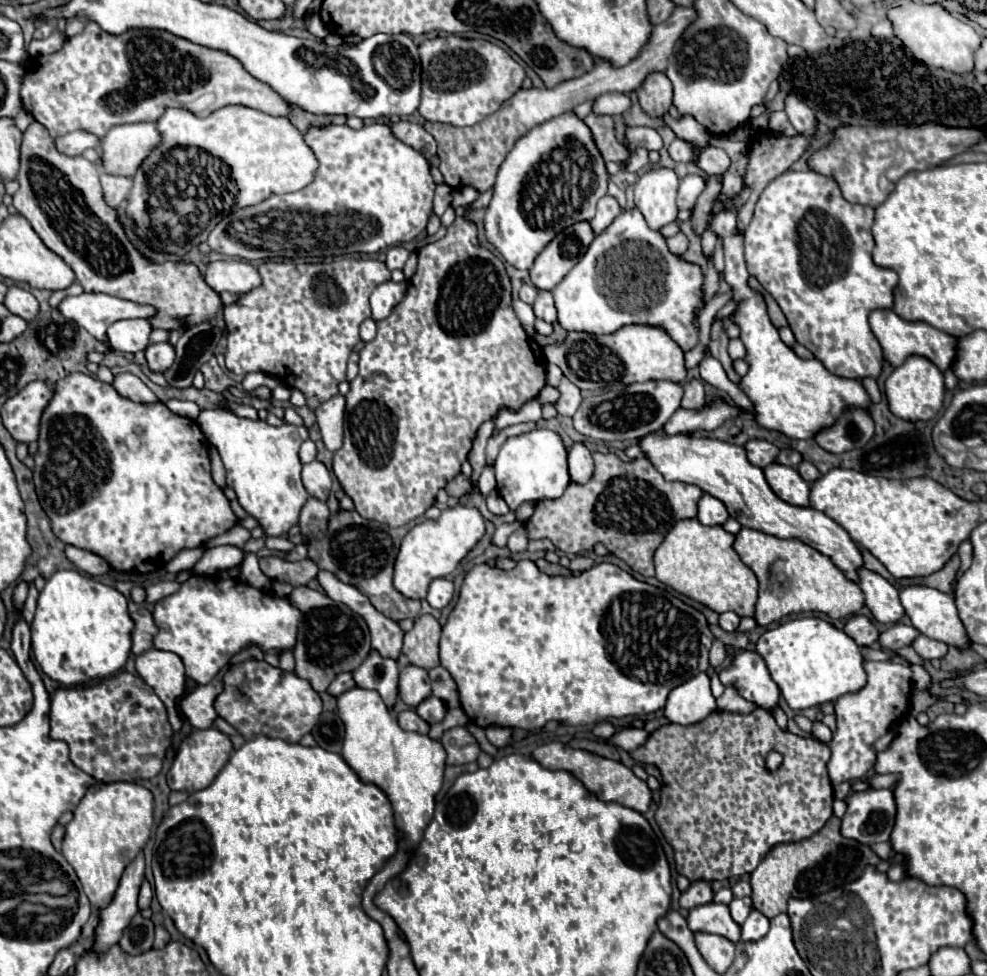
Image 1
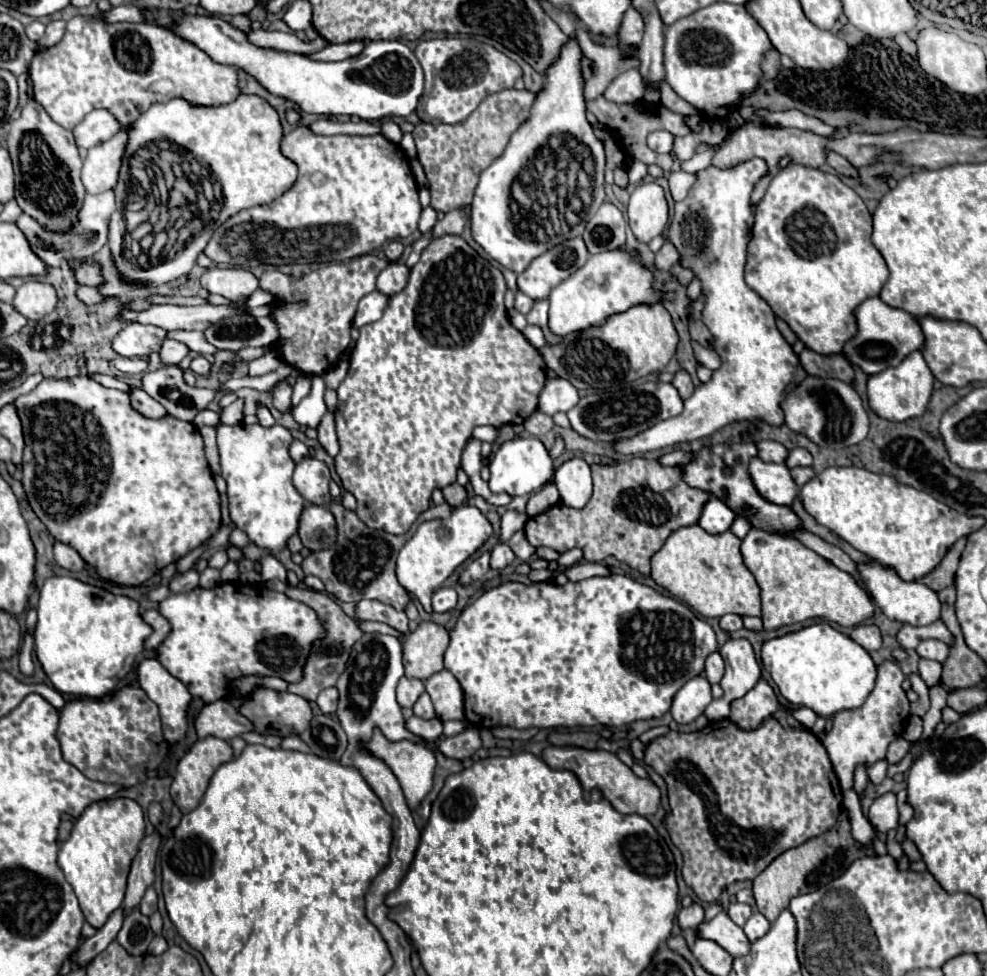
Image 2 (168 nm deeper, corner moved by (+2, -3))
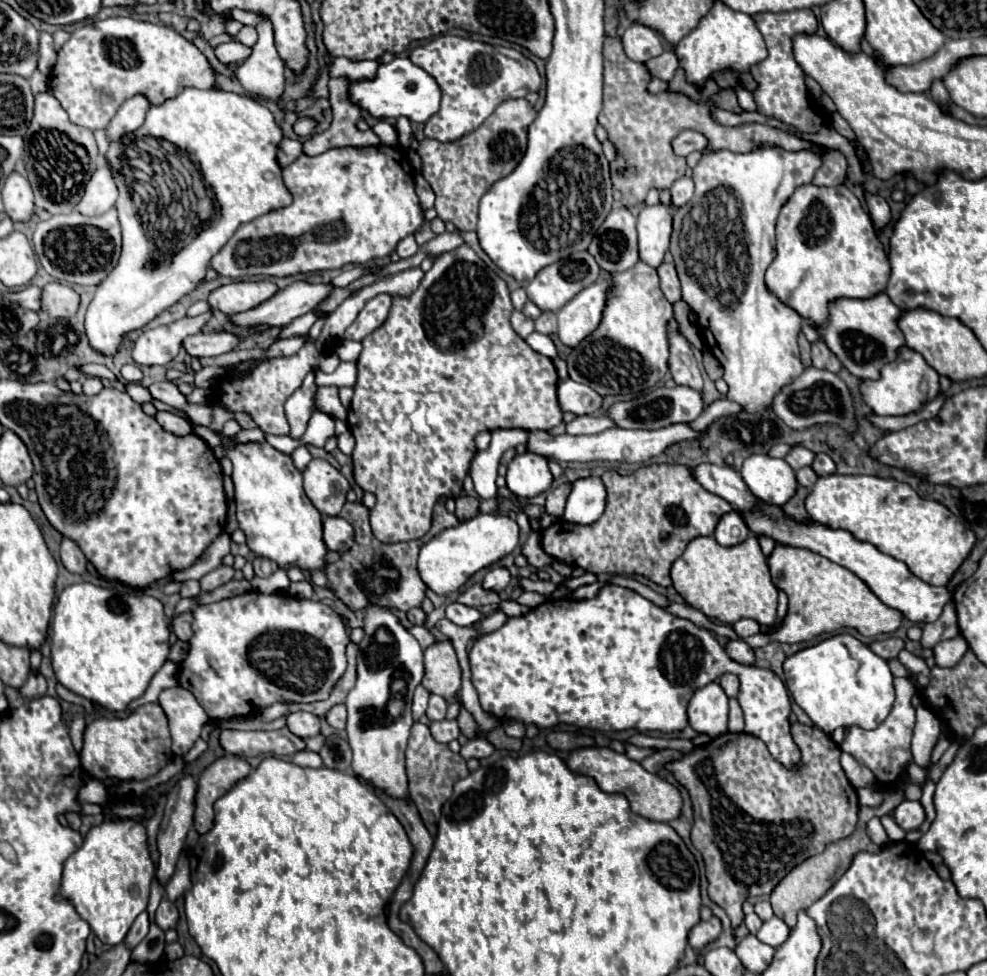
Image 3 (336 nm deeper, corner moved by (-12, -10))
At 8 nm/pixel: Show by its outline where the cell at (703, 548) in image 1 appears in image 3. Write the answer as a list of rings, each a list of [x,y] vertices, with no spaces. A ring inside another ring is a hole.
[[[753,534],[737,546],[721,546],[713,536],[691,540],[683,556],[673,562],[671,578],[673,588],[689,606],[721,624],[733,626],[741,618],[751,618],[771,626],[777,618],[777,588],[771,582],[767,558]]]

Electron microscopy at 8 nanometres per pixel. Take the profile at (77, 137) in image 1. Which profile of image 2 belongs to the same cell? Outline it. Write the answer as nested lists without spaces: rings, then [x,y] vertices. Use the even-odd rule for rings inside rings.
[[[97,109],[97,111],[91,111],[91,113],[73,129],[73,137],[75,137],[77,147],[91,149],[91,147],[101,145],[103,141],[111,139],[119,129],[121,129],[121,125],[115,121],[115,117],[113,117],[109,111]]]

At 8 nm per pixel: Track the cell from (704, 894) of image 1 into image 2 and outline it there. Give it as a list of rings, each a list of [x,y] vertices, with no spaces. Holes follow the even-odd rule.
[[[693,903],[689,907],[681,907],[681,911],[677,915],[681,929],[695,929],[703,919],[705,919],[705,911],[699,903]]]

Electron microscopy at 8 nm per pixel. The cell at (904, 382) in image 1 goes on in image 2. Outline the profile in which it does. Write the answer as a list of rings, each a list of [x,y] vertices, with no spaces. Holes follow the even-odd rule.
[[[913,351],[909,357],[901,361],[899,367],[891,367],[869,377],[869,407],[889,421],[907,421],[911,417],[921,417],[933,395],[933,381],[935,377],[929,371],[929,365],[925,363],[921,351]]]

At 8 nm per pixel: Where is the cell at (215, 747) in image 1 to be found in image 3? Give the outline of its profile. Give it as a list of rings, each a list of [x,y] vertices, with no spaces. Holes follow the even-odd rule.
[[[231,754],[215,760],[199,778],[195,796],[195,830],[207,834],[213,826],[213,804],[221,798],[235,782],[243,780],[251,772],[251,766]]]

